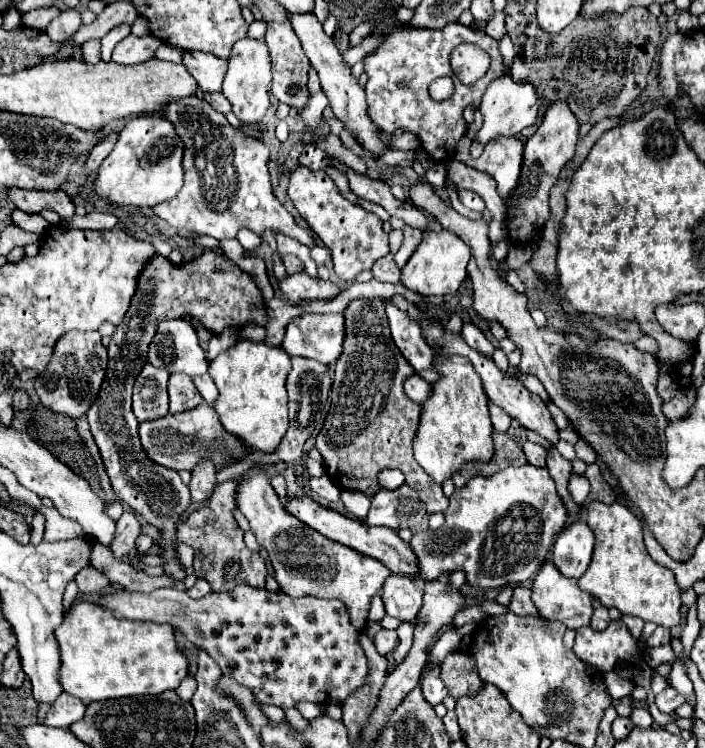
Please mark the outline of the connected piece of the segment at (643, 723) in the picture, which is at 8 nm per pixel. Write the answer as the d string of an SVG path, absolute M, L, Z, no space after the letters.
M634 709L628 719L632 721L634 727L640 727L640 729L648 729L652 725L652 721L654 721L652 715L648 713L648 709Z

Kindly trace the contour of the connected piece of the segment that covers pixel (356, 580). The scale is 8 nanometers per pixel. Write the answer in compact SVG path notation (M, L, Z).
M262 471L248 473L248 477L240 481L236 501L240 513L248 519L258 543L268 551L280 589L292 597L314 595L320 599L344 601L348 605L352 625L362 631L368 623L370 601L390 575L388 569L372 557L360 555L354 549L344 547L342 543L330 541L328 537L316 533L312 527L304 525L292 513L288 513L284 503L272 489L268 475Z

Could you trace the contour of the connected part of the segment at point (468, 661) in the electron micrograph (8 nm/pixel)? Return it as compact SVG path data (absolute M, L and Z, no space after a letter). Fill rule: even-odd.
M454 651L442 661L440 679L450 689L454 699L476 693L478 687L482 687L482 681L476 673L476 661L472 661L472 655L464 651Z

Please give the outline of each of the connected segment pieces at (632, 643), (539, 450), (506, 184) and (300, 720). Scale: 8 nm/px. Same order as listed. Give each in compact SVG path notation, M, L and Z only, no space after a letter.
M622 619L612 621L604 631L582 627L576 631L574 653L588 665L608 673L618 665L640 665L644 659L638 639L634 639Z
M526 441L522 445L522 451L524 451L524 455L526 455L526 459L528 459L530 465L538 465L538 467L546 465L546 449L542 445Z
M467 136L463 137L456 147L454 159L492 175L498 183L498 195L502 197L504 205L508 207L508 203L518 187L518 179L520 179L520 171L522 171L524 141L520 141L518 137L496 137L484 147L484 151L478 159L470 157L471 144L471 139Z
M283 708L283 711L285 712L285 716L287 720L290 722L290 724L296 729L296 730L306 730L309 726L308 721L302 717L302 715L299 713L299 711L296 708Z

